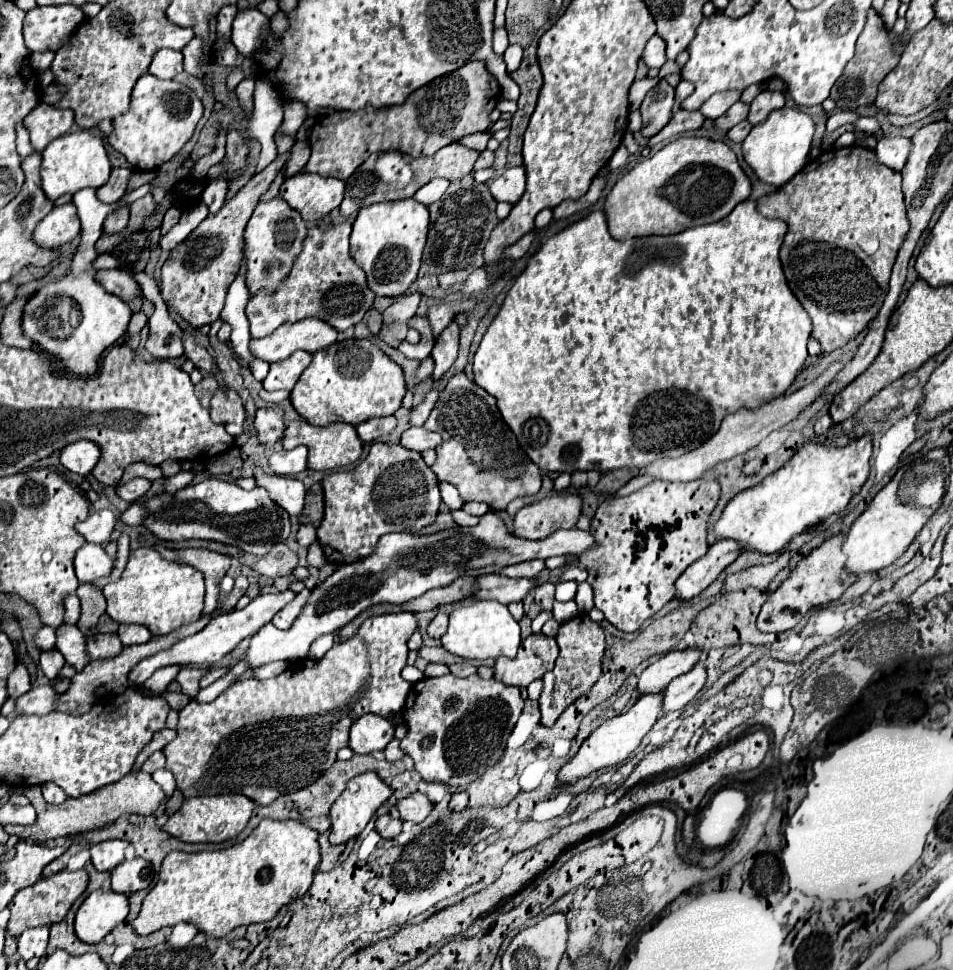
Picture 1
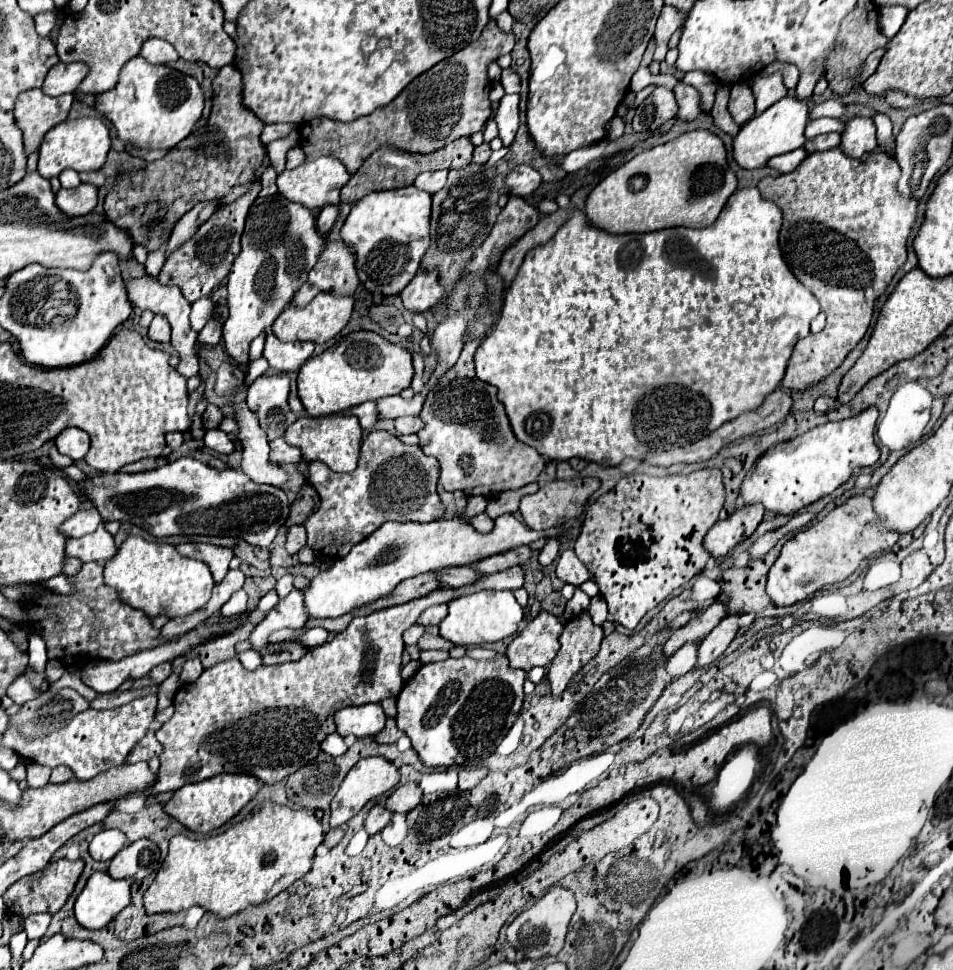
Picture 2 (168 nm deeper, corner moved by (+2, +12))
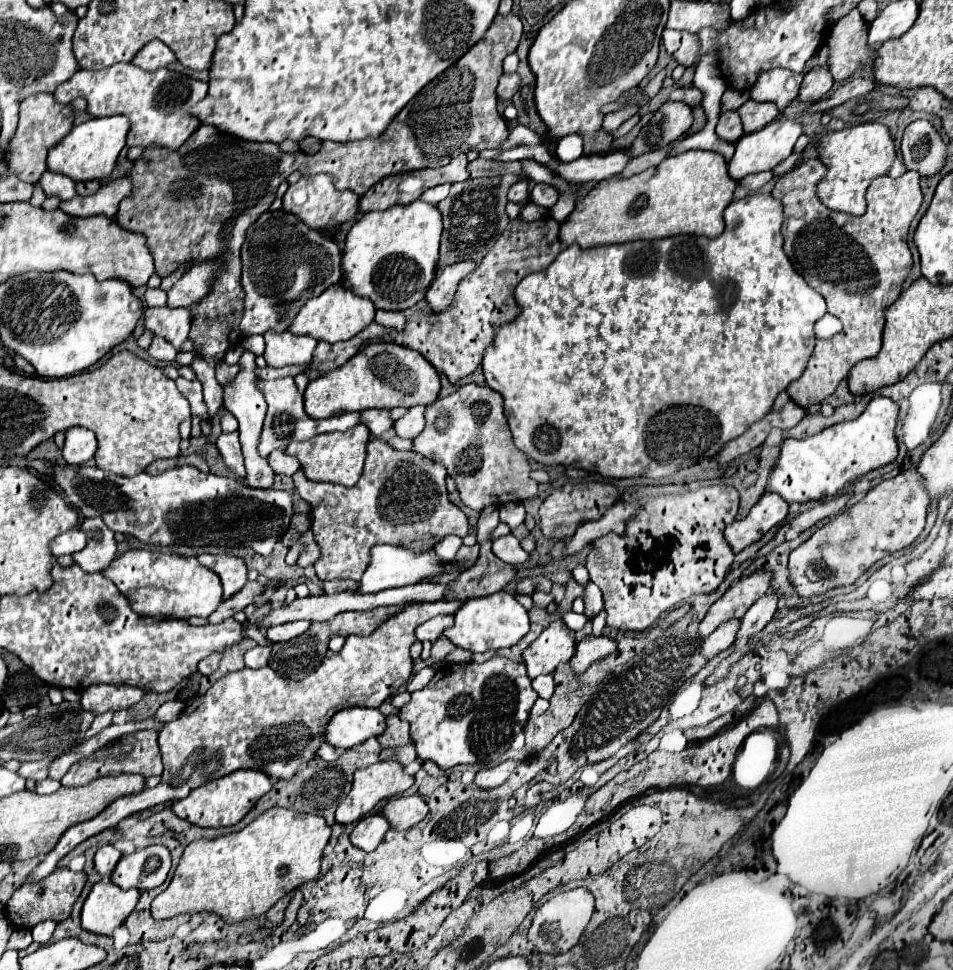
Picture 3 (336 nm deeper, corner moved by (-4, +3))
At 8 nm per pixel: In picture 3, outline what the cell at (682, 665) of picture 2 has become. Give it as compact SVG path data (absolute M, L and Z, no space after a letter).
M732 618L732 620L726 620L722 622L702 644L702 654L706 658L712 658L716 656L718 652L730 648L736 640L736 634L740 630L740 618Z

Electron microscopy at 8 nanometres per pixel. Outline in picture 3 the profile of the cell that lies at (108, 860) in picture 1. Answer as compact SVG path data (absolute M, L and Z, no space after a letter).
M112 844L102 846L102 848L96 852L96 856L94 856L94 868L96 868L96 872L102 874L102 876L104 876L104 874L110 874L110 872L114 870L114 866L118 864L120 856L122 856L122 852L118 852Z

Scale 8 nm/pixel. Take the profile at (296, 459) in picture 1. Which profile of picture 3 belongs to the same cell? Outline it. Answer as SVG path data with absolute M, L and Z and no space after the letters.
M282 450L272 452L268 456L268 464L276 474L286 474L286 476L292 476L296 470L300 470L300 462L296 458L290 458Z

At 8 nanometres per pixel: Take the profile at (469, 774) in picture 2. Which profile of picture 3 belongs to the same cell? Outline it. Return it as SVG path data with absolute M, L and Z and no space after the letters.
M506 760L502 764L494 766L494 768L480 770L478 776L476 776L476 780L474 780L474 784L478 784L484 790L496 788L496 786L500 786L510 776L510 772L516 768L516 764L518 764L518 760Z

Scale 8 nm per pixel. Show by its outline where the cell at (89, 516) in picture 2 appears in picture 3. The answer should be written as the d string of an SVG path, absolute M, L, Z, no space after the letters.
M72 528L72 530L66 530L64 534L56 536L52 542L50 542L50 552L54 558L62 556L62 554L74 554L78 550L84 548L84 542L88 542L86 534L78 528Z

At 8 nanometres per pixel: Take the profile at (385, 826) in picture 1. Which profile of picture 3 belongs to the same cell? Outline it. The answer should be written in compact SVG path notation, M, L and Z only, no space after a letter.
M368 814L354 826L350 840L356 848L360 848L364 852L372 852L382 842L382 838L388 830L390 830L388 820L382 814Z

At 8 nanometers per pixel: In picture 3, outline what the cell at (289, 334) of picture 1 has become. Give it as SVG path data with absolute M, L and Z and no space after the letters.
M334 284L334 286L326 288L318 298L308 300L300 308L290 330L294 334L308 334L316 340L326 340L326 342L334 344L334 342L350 340L356 334L360 334L374 320L374 312L376 312L376 308L372 306L372 302L368 298L356 296L354 292L346 290L342 284Z

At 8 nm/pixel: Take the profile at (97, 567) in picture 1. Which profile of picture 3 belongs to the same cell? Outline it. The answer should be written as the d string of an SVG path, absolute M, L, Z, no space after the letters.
M84 518L80 530L86 532L88 544L80 552L72 554L74 562L86 572L100 572L104 566L110 566L110 562L116 558L114 532L104 524L102 518Z

